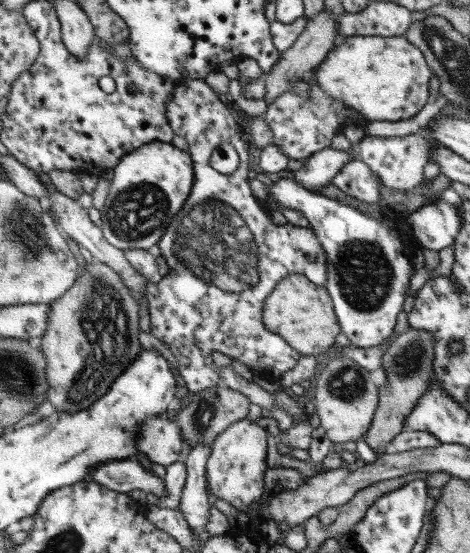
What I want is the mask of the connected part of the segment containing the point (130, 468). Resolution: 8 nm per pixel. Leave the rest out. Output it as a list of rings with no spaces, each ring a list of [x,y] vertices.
[[[134,458],[102,463],[92,471],[89,480],[104,484],[116,492],[127,493],[138,488],[160,497],[168,491],[164,478],[148,472]]]

